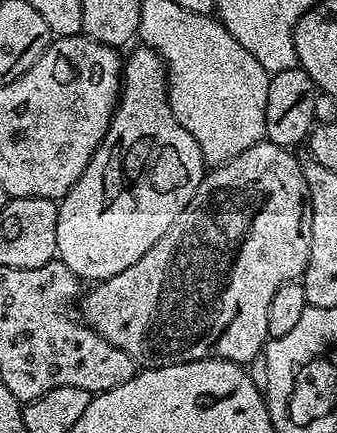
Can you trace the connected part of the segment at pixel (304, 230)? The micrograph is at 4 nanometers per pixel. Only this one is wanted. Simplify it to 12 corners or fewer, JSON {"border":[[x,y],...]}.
{"border":[[302,162],[287,197],[207,207],[80,298],[141,369],[262,356],[311,255]]}

